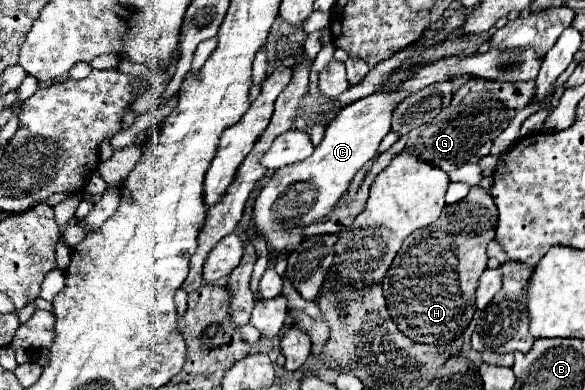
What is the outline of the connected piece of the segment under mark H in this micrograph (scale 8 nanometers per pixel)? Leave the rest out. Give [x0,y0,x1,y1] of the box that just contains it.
[383,186,497,346]

